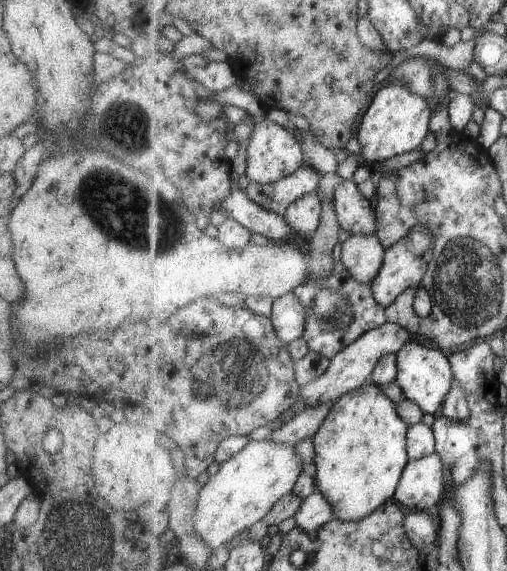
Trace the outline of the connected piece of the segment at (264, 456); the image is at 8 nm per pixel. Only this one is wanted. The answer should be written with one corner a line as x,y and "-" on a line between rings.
270,437
250,440
200,489
193,527
212,548
234,544
247,529
263,520
282,497
292,493
305,470
296,447
274,442

